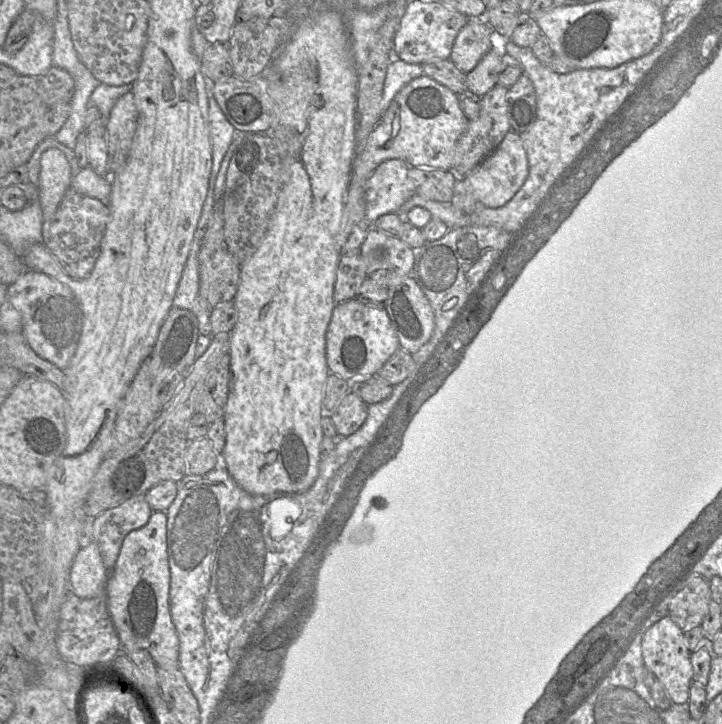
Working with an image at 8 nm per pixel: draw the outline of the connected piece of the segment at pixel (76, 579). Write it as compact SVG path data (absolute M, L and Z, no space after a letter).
M91 541L79 549L73 560L70 591L83 599L98 597L105 593L109 573L97 544Z

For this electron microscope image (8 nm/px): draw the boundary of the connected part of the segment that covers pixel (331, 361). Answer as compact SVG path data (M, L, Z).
M357 299L336 303L326 331L326 361L330 373L346 381L368 378L400 347L384 304L364 304Z

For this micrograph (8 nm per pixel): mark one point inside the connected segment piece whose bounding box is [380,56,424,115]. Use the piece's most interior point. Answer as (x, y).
(399, 73)

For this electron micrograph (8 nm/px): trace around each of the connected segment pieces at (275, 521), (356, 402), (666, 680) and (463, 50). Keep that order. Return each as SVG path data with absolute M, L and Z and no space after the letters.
M282 496L268 505L270 535L281 540L291 533L295 522L301 514L300 503L293 496Z
M349 391L332 412L331 418L338 437L356 432L366 420L368 405Z
M670 617L661 619L644 636L642 656L645 667L662 683L672 701L672 705L682 705L689 701L690 687L693 683L691 653L684 632Z
M478 17L468 18L468 22L459 31L450 54L451 61L465 74L472 71L477 66L481 58L494 47L491 41L493 29L485 19Z

